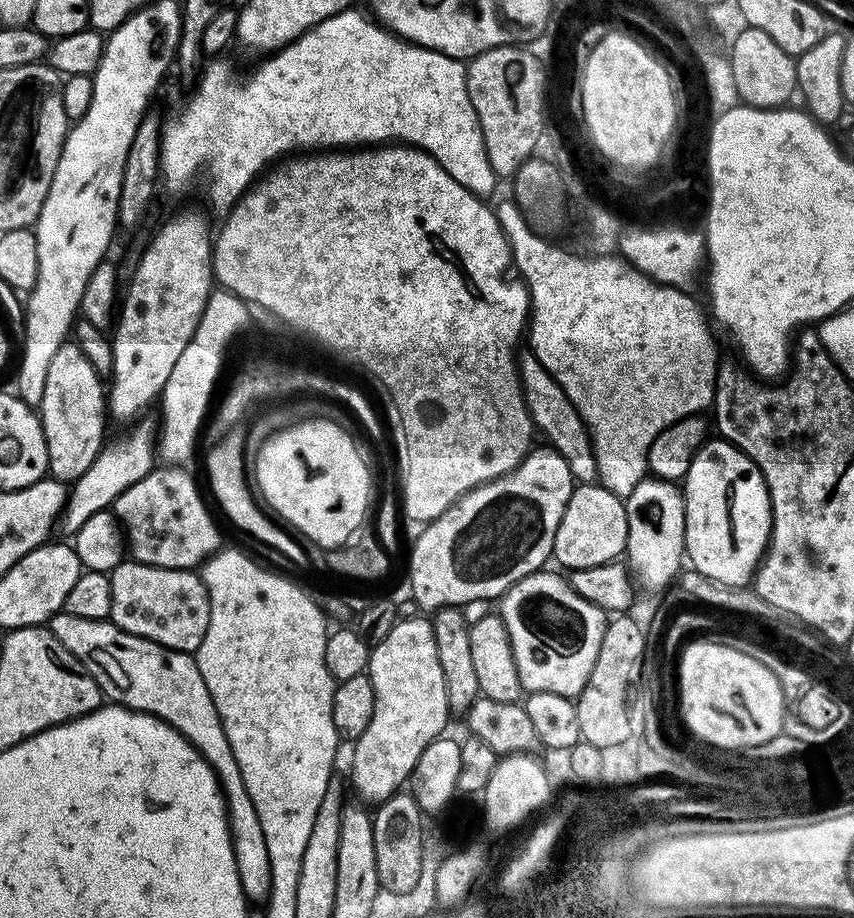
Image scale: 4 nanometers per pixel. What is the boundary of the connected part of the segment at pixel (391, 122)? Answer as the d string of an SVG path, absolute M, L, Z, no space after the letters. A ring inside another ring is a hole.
M356 10L340 12L328 20L323 20L321 24L314 25L309 32L303 32L293 44L288 44L285 48L261 59L264 61L249 76L239 76L226 61L220 60L224 58L209 59L212 61L209 64L207 61L199 73L198 83L195 85L195 87L197 86L196 93L185 102L184 109L169 124L167 121L163 125L160 133L160 166L163 187L165 184L172 192L184 192L191 186L192 179L200 171L204 171L208 175L208 196L220 214L224 214L236 205L236 201L256 183L265 169L285 159L289 154L296 154L301 150L344 150L349 146L384 146L389 142L399 142L428 152L456 182L481 198L488 197L487 195L498 183L498 177L486 156L485 142L482 138L477 112L474 110L473 103L470 102L468 87L465 84L467 76L465 63L452 59L448 55L442 55L441 52L431 51L429 48L419 48L417 44L410 44L407 40L393 36L387 28L379 23L371 23L359 28L360 16Z

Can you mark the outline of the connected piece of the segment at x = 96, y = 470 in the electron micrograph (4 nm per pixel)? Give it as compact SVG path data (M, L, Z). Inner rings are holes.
M141 419L141 424L133 423L125 436L120 436L116 441L105 443L104 447L96 455L96 461L71 485L67 504L62 513L62 528L68 534L74 534L90 518L90 514L98 514L112 506L120 494L128 487L134 486L142 478L146 478L154 467L154 461L158 456L158 428L150 421Z

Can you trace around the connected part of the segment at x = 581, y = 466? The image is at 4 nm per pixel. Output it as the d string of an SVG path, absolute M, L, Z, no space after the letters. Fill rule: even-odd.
M524 348L517 355L517 372L520 380L520 390L524 404L533 425L549 439L549 445L562 454L566 464L570 466L573 479L577 483L595 483L598 478L596 459L593 456L592 441L588 428L578 414L576 408L566 398L556 380L545 369L531 352Z

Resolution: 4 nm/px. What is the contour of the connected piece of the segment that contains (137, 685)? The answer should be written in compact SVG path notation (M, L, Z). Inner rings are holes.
M63 610L52 617L50 629L54 638L93 676L94 682L111 703L166 721L200 751L202 758L214 770L220 790L224 793L224 805L228 808L228 833L232 836L234 862L244 898L249 902L267 901L272 889L272 875L262 822L258 822L258 810L254 810L254 802L250 802L250 794L246 794L242 770L238 770L234 750L230 750L214 698L210 698L210 690L206 690L206 682L202 682L202 674L198 674L195 655L170 650L153 640L124 632L108 620L74 618L74 614Z

